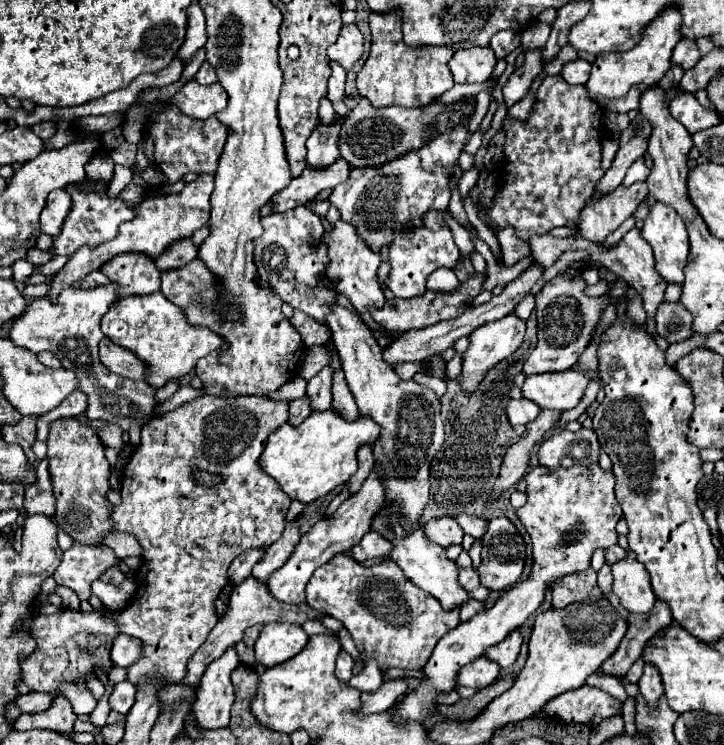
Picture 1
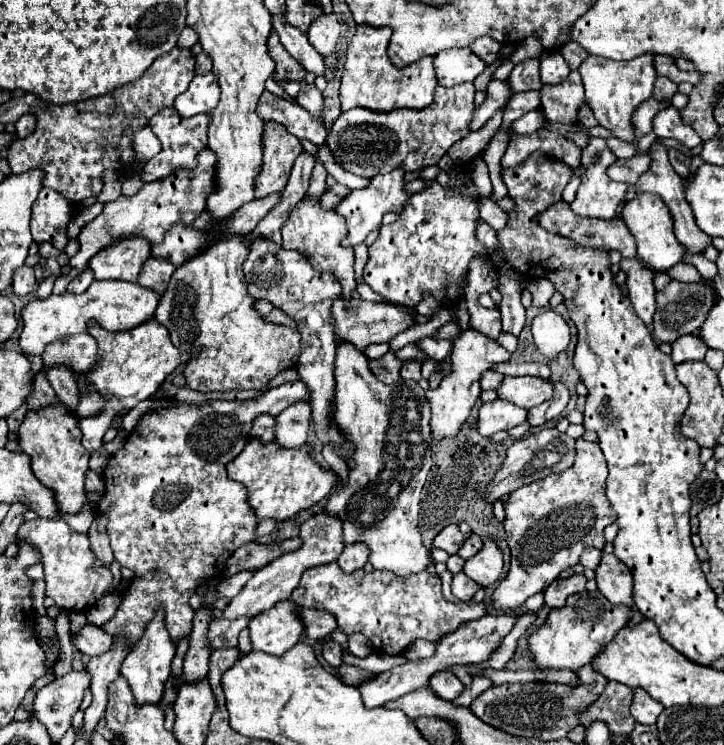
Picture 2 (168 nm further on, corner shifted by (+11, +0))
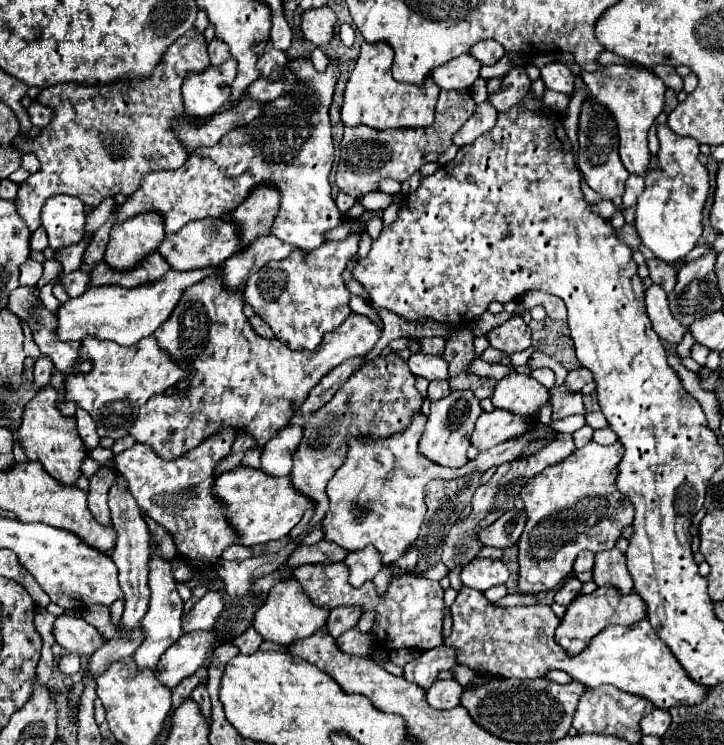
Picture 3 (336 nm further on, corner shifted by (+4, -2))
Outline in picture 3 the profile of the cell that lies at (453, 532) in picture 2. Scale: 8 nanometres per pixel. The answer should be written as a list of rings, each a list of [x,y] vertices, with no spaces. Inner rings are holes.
[[[514,507],[500,519],[496,519],[488,529],[484,529],[484,533],[480,533],[480,541],[484,541],[484,545],[498,549],[512,547],[518,543],[524,525],[526,525],[526,511]]]

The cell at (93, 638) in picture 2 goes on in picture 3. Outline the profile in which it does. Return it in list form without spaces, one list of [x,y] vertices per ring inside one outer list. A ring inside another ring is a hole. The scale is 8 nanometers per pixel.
[[[68,615],[56,617],[52,625],[52,635],[56,643],[64,647],[64,651],[68,653],[74,651],[80,655],[94,653],[104,643],[98,631],[92,625],[88,625],[82,617],[68,617]]]

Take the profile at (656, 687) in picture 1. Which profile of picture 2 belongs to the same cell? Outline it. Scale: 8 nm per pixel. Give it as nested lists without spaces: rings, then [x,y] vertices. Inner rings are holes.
[[[633,689],[633,703],[631,703],[631,715],[639,723],[655,723],[659,713],[663,711],[661,703],[657,703],[647,691]]]

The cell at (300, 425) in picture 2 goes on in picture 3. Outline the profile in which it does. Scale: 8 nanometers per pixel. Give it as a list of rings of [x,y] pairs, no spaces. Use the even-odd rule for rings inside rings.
[[[288,427],[276,441],[270,441],[262,449],[260,457],[260,469],[268,473],[270,477],[284,477],[292,469],[292,453],[296,451],[296,445],[302,437],[302,427]]]

